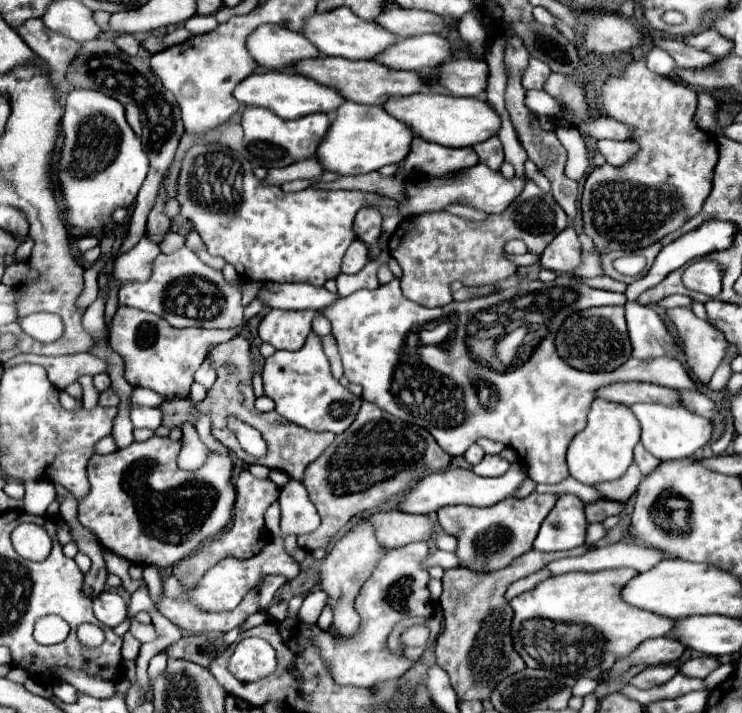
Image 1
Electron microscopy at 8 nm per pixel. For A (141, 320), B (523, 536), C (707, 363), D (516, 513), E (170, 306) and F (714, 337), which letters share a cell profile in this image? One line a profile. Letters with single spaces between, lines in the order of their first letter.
A
B D
C F
E

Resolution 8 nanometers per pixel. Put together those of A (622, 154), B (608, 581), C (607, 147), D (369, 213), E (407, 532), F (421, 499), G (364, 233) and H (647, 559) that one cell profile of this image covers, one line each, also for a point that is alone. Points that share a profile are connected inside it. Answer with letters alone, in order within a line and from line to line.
A C
B
D G
E
F
H

